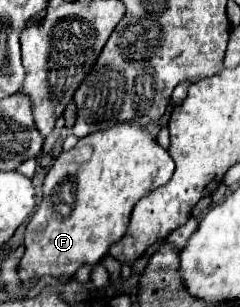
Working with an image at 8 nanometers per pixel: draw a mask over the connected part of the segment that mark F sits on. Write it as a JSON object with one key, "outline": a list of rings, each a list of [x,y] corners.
{"outline":[[[119,122],[107,130],[99,130],[99,132],[93,132],[93,134],[87,134],[85,138],[81,138],[73,150],[69,152],[61,152],[61,156],[55,160],[55,164],[51,166],[51,170],[47,172],[45,176],[45,182],[43,182],[43,202],[39,204],[37,212],[33,214],[33,218],[29,220],[27,224],[27,230],[25,230],[25,254],[21,258],[21,264],[19,264],[19,278],[21,280],[29,280],[33,276],[73,276],[77,272],[77,268],[81,264],[97,264],[109,250],[109,246],[117,240],[121,240],[121,236],[125,234],[127,230],[127,224],[129,224],[129,216],[131,216],[131,210],[133,206],[137,204],[137,200],[141,200],[143,196],[147,196],[151,190],[163,186],[171,176],[173,176],[173,170],[175,170],[175,164],[173,164],[173,158],[169,156],[169,152],[165,148],[161,148],[155,140],[155,136],[149,134],[147,126],[137,126],[135,122]]]}

